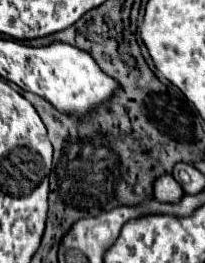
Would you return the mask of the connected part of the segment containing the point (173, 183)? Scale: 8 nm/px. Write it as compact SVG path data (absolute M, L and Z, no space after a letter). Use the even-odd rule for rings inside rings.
M162 175L162 179L156 181L154 197L160 203L178 203L184 197L184 191L182 191L180 183L172 175Z

